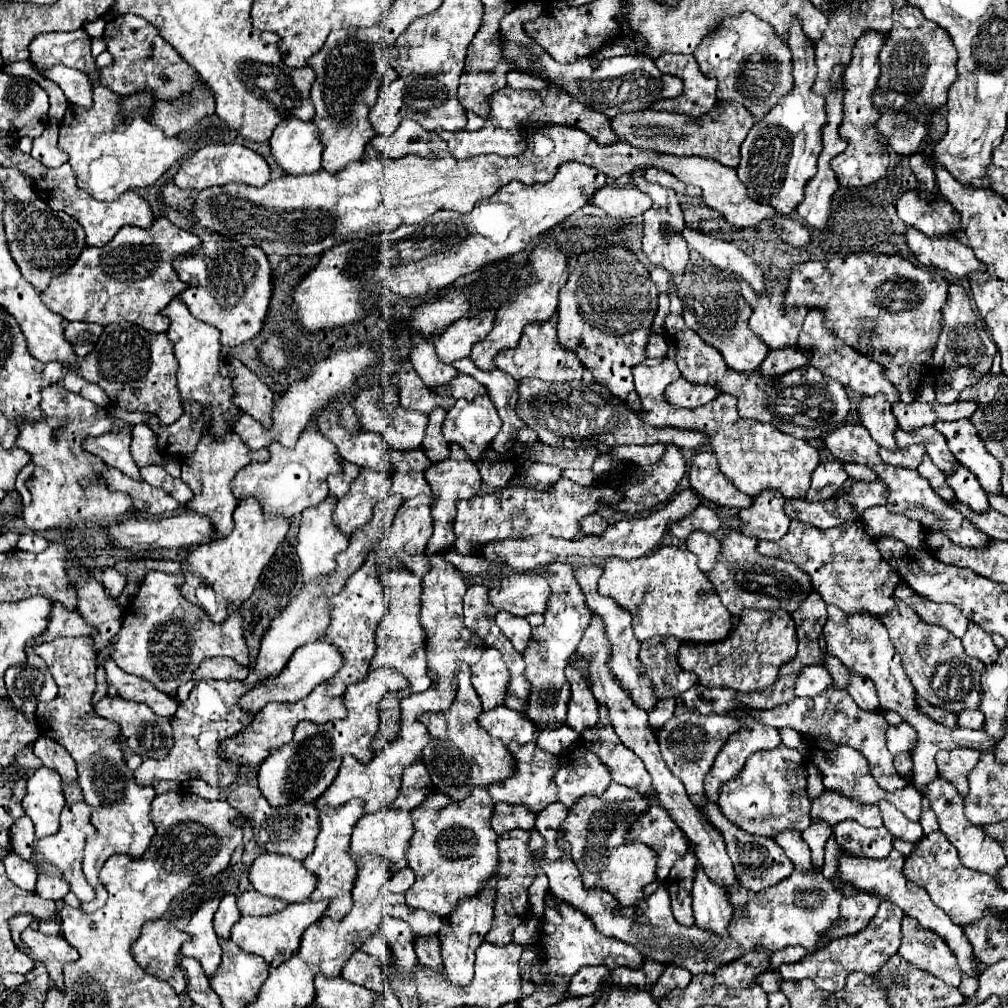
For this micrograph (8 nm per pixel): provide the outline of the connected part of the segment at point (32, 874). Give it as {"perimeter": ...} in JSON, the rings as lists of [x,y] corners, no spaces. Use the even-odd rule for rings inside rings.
{"perimeter":[[[10,853],[10,855],[4,859],[4,867],[6,867],[8,877],[10,877],[20,889],[24,889],[24,891],[34,891],[38,873],[36,873],[32,861],[24,861],[24,859],[20,859],[16,853]]]}

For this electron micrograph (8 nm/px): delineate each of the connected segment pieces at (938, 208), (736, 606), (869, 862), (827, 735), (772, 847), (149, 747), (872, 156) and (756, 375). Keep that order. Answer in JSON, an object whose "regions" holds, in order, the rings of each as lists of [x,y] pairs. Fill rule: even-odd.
{"regions":[[[[904,191],[896,201],[898,217],[918,231],[926,235],[940,235],[940,223],[946,225],[946,219],[952,217],[950,205],[946,205],[940,197],[926,205],[926,199],[918,197],[916,191]]],[[[730,531],[720,541],[720,557],[714,569],[708,573],[708,579],[716,587],[724,607],[732,615],[740,615],[742,609],[786,609],[794,611],[812,591],[810,577],[794,563],[786,563],[774,557],[764,557],[756,551],[756,539],[738,531]]],[[[890,851],[890,855],[886,859],[862,859],[862,857],[852,857],[852,855],[842,855],[842,863],[838,867],[838,873],[842,875],[842,879],[846,879],[848,883],[854,883],[856,887],[862,887],[864,891],[878,891],[878,895],[888,897],[892,903],[896,903],[906,915],[918,919],[918,923],[934,933],[938,933],[948,947],[952,949],[952,953],[958,957],[958,965],[966,975],[980,975],[986,965],[976,961],[976,957],[972,955],[972,947],[970,941],[966,939],[964,931],[954,925],[946,913],[938,911],[938,907],[934,907],[932,899],[926,895],[926,891],[922,891],[922,887],[910,883],[904,875],[902,875],[902,863],[904,863],[904,855],[898,855],[898,851]]],[[[830,685],[826,691],[822,691],[816,697],[810,697],[810,699],[808,697],[794,697],[790,703],[778,705],[774,709],[756,711],[756,719],[760,719],[766,725],[772,725],[776,729],[792,727],[800,735],[806,735],[806,737],[818,737],[820,741],[826,739],[826,741],[832,741],[836,745],[854,747],[856,751],[860,751],[868,759],[870,773],[874,775],[876,783],[882,789],[896,791],[896,789],[906,785],[904,777],[900,777],[898,771],[894,769],[894,763],[892,763],[894,755],[886,747],[886,729],[890,725],[886,723],[884,715],[880,711],[860,709],[844,689],[836,689],[834,685]],[[818,703],[824,703],[824,705],[818,707]]],[[[706,803],[702,807],[698,807],[704,817],[724,835],[724,841],[726,841],[726,849],[728,849],[728,855],[734,863],[734,871],[736,871],[736,877],[740,881],[740,885],[744,889],[750,889],[750,891],[762,891],[762,889],[768,889],[768,887],[774,887],[778,885],[780,881],[784,881],[792,871],[794,871],[794,863],[786,857],[786,853],[782,851],[782,847],[778,847],[778,843],[774,843],[772,837],[762,837],[762,835],[750,835],[738,827],[734,827],[720,811],[718,811],[718,805],[716,803]]],[[[106,695],[102,701],[98,701],[94,705],[96,713],[104,719],[116,721],[120,725],[120,731],[128,743],[128,747],[138,753],[140,757],[154,757],[154,759],[164,759],[170,751],[170,747],[174,745],[172,739],[172,727],[170,727],[170,719],[166,717],[158,717],[146,703],[136,703],[136,701],[126,701],[120,695]]],[[[866,31],[852,49],[852,59],[844,69],[844,121],[840,123],[840,135],[848,141],[848,149],[832,159],[832,169],[844,187],[872,185],[886,177],[888,169],[888,139],[876,129],[880,113],[872,105],[872,95],[876,91],[880,75],[880,51],[888,35],[878,31]]],[[[670,313],[664,319],[664,329],[666,341],[670,343],[668,359],[676,361],[680,373],[686,375],[686,379],[690,379],[692,383],[714,385],[722,393],[738,397],[738,413],[744,419],[758,419],[762,423],[770,423],[780,431],[794,435],[796,439],[812,439],[820,437],[820,433],[840,427],[850,411],[850,401],[844,387],[836,379],[822,375],[810,365],[798,367],[778,377],[766,377],[760,371],[738,373],[726,365],[718,349],[702,341],[700,335],[694,333],[694,329],[686,327],[684,319],[678,313]]]]}

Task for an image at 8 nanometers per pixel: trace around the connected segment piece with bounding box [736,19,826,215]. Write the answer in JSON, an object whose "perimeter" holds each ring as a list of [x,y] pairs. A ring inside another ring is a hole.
{"perimeter":[[[794,19],[788,31],[788,41],[794,59],[794,87],[784,95],[768,115],[764,115],[748,133],[740,149],[740,163],[736,167],[738,179],[748,187],[750,197],[772,197],[772,207],[790,215],[798,203],[804,199],[804,187],[814,177],[816,159],[822,151],[820,129],[826,123],[826,103],[824,97],[812,91],[816,81],[814,63],[814,43],[804,35],[802,21]]]}

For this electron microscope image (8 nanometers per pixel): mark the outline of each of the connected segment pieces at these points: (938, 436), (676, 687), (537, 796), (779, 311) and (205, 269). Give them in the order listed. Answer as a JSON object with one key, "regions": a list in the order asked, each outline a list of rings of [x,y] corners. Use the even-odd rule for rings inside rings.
{"regions":[[[[896,427],[896,429],[898,431],[894,431],[894,437],[900,447],[910,447],[914,443],[924,445],[930,459],[934,461],[934,465],[938,469],[942,469],[946,475],[950,475],[950,471],[954,471],[956,457],[946,447],[946,439],[942,439],[942,433],[938,433],[934,427],[920,427],[914,431],[902,431],[900,427]]],[[[672,635],[670,637],[652,637],[652,639],[648,639],[648,641],[642,643],[638,659],[644,663],[646,675],[650,677],[650,683],[652,683],[654,697],[658,697],[658,699],[662,699],[662,697],[678,697],[686,689],[690,689],[692,685],[698,683],[698,677],[692,671],[684,671],[678,665],[678,661],[676,661],[678,647],[680,647],[680,641],[674,639]]],[[[536,739],[532,743],[528,743],[528,745],[518,745],[516,741],[510,741],[506,745],[506,749],[514,757],[516,771],[514,771],[512,777],[508,777],[504,783],[500,783],[502,791],[504,791],[502,793],[504,801],[528,805],[528,807],[532,807],[532,811],[540,813],[542,809],[546,809],[550,803],[554,803],[558,799],[558,793],[556,793],[556,787],[554,787],[554,771],[558,771],[558,767],[560,767],[558,757],[542,751],[536,745]]],[[[772,279],[772,283],[774,285],[764,295],[754,297],[750,327],[770,349],[796,345],[808,309],[804,305],[786,309],[782,283],[778,279]]],[[[172,179],[162,187],[164,199],[164,217],[170,219],[176,227],[198,233],[202,239],[198,251],[192,255],[174,257],[174,269],[182,281],[188,283],[188,289],[180,295],[188,309],[204,323],[214,325],[220,331],[220,343],[234,347],[244,341],[250,341],[256,333],[260,333],[270,295],[270,265],[262,249],[258,247],[242,247],[238,241],[226,239],[210,229],[202,229],[192,215],[192,199],[198,195],[194,189],[178,189]],[[186,273],[190,275],[186,279]]]]}

